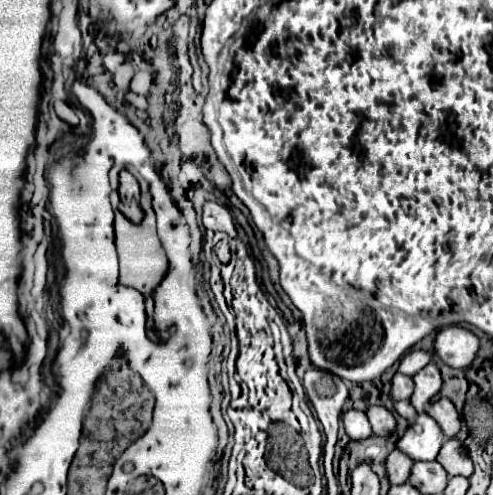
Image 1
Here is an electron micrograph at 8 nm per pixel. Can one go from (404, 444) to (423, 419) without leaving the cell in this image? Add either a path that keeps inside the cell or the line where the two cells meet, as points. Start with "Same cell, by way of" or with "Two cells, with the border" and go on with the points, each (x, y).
Same cell, by way of (427, 435)

